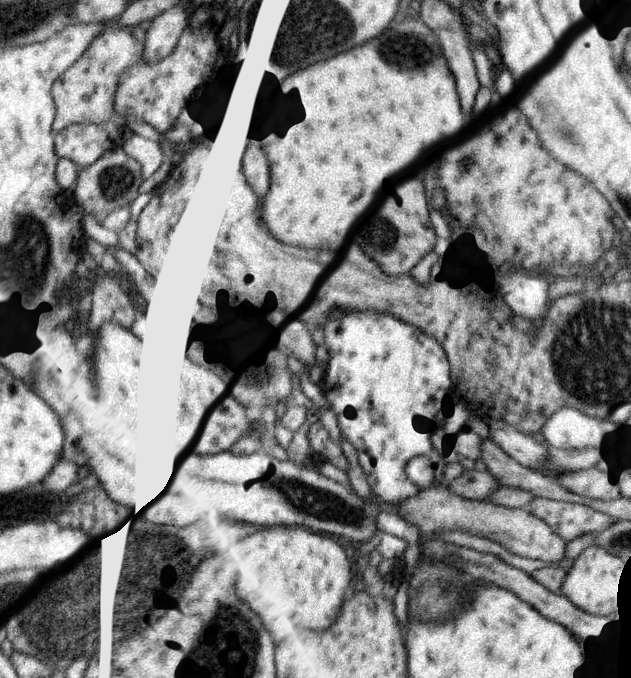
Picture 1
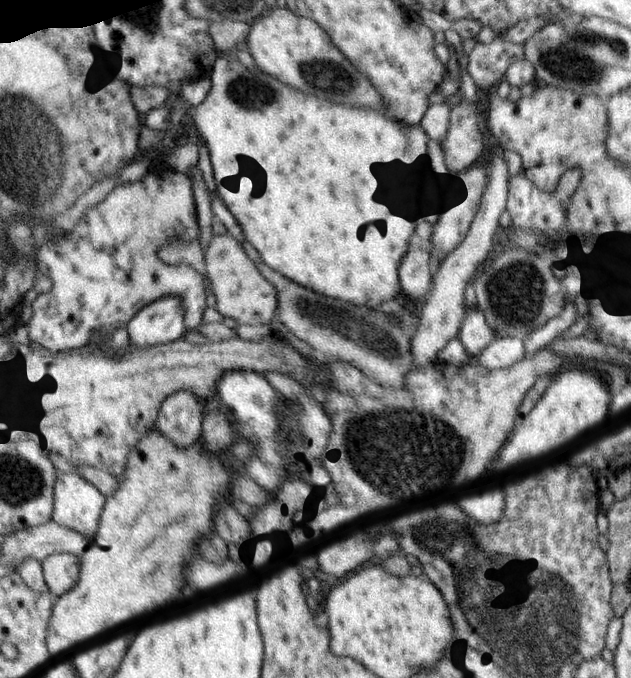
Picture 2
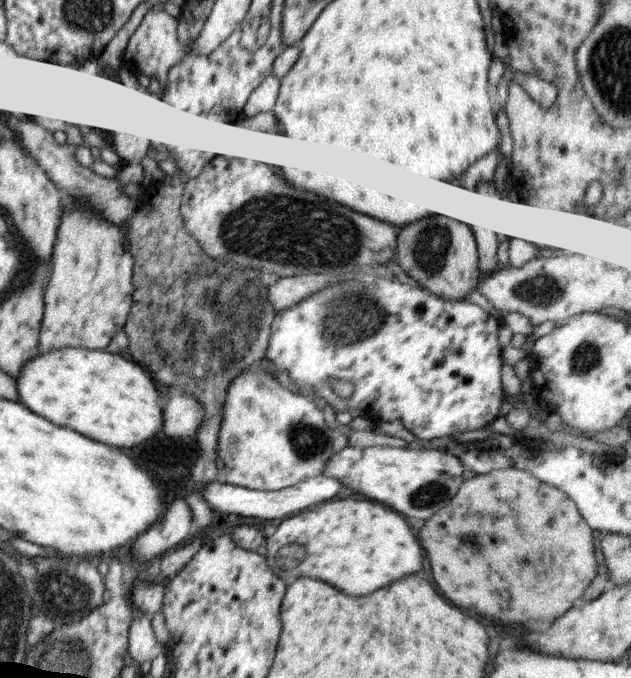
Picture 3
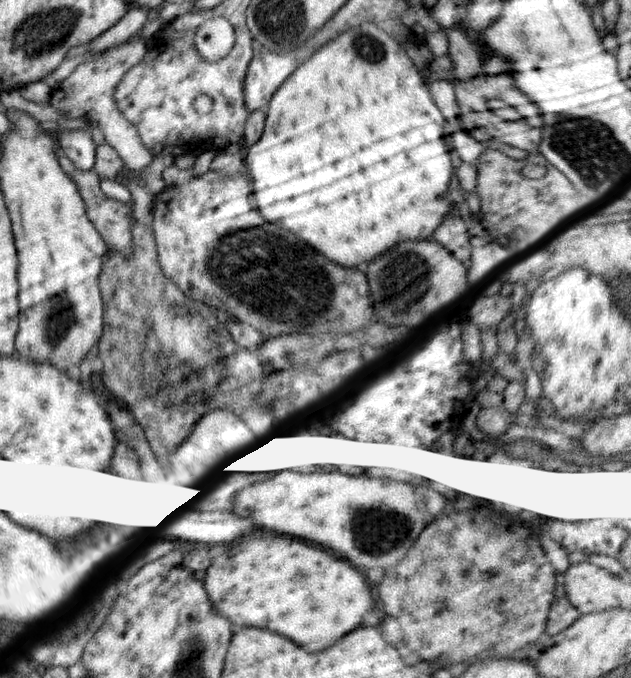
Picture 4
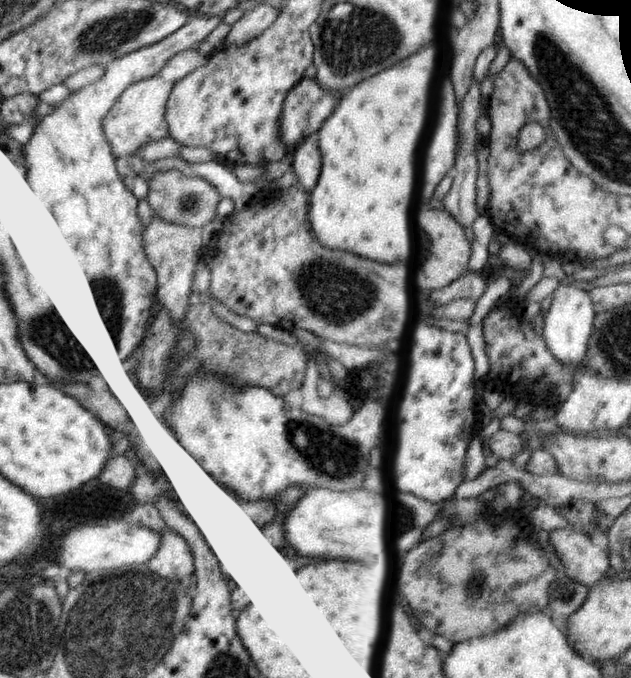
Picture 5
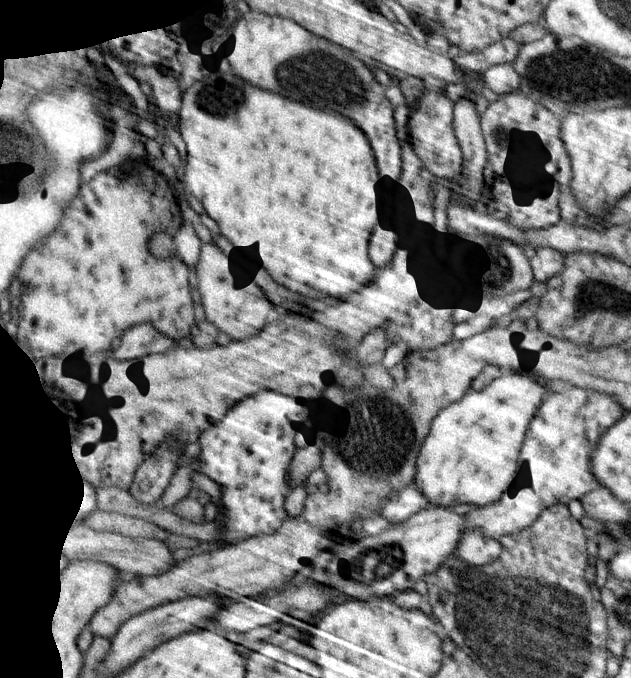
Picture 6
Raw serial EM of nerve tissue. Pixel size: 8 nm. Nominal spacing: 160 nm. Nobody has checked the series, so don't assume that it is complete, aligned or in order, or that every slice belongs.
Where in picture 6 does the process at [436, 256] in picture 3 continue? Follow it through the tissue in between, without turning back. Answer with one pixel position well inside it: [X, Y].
[232, 302]

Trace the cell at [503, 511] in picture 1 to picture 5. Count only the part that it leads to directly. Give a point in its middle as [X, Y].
[587, 563]

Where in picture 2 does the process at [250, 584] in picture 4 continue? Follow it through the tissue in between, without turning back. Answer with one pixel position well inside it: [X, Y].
[392, 626]

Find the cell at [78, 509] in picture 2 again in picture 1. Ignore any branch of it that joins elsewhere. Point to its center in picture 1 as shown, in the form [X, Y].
[571, 430]

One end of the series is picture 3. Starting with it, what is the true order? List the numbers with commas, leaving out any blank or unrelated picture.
3, 4, 5, 1, 6, 2

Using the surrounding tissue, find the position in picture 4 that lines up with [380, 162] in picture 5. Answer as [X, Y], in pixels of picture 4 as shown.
[316, 145]

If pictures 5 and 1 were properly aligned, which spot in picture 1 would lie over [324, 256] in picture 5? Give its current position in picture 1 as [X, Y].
[272, 246]

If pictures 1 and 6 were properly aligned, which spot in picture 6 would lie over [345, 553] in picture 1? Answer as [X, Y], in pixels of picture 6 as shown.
[295, 622]

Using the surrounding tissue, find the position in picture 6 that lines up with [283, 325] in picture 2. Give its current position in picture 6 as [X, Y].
[276, 327]

